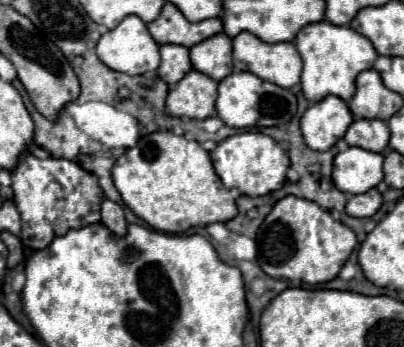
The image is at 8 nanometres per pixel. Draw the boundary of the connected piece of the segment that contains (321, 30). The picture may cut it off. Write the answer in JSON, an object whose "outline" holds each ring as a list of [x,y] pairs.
{"outline":[[[327,21],[303,27],[293,43],[303,59],[301,89],[311,103],[325,99],[327,95],[337,95],[343,101],[349,101],[355,93],[355,75],[359,75],[359,71],[365,71],[367,67],[373,67],[373,61],[377,59],[377,51],[375,47],[371,47],[369,39],[363,39],[363,35],[351,31],[351,27],[347,25],[339,27]]]}

